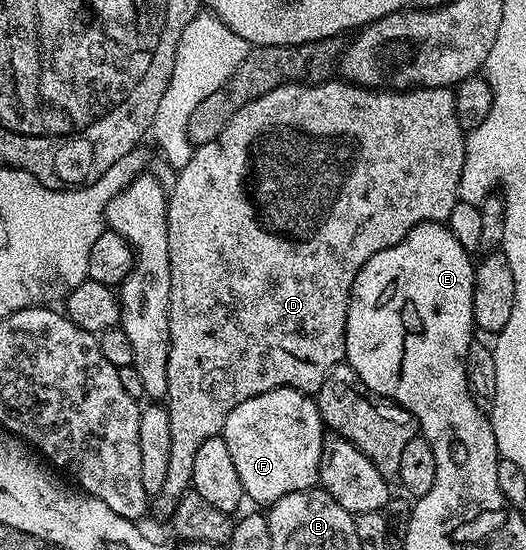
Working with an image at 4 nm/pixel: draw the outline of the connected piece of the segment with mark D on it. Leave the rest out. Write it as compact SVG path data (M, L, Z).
M327 80L313 84L289 82L283 86L272 88L272 92L264 92L264 96L244 104L244 108L240 108L240 112L236 112L226 121L224 132L220 132L220 136L216 140L208 140L208 144L195 149L192 160L188 160L188 164L184 164L184 168L177 171L175 178L178 179L175 180L174 187L169 187L166 200L166 219L168 220L168 256L170 257L172 288L170 289L170 307L168 308L168 332L170 333L168 388L166 389L164 402L168 412L168 424L172 431L172 445L170 445L168 455L168 476L164 480L164 488L160 488L160 492L153 495L152 498L152 514L155 514L158 518L173 519L176 504L180 504L182 497L191 489L192 463L196 460L196 452L200 449L200 444L204 444L204 440L212 440L221 435L224 424L228 420L232 408L236 408L236 404L244 404L244 400L252 400L252 396L260 396L264 392L275 390L281 386L291 386L293 390L303 392L317 392L321 388L330 369L343 361L346 352L346 317L348 316L348 304L350 303L350 290L354 286L360 268L364 268L364 264L368 264L368 260L372 256L376 256L376 252L380 252L392 244L400 244L400 240L404 240L404 236L408 236L408 232L412 232L412 228L416 228L421 222L445 223L450 217L452 208L456 208L456 204L460 200L458 189L460 188L460 172L464 172L467 131L463 130L460 121L457 119L455 91L451 87L419 86L412 90L384 90L381 88L370 90L367 86L357 86L355 82L334 81Z

